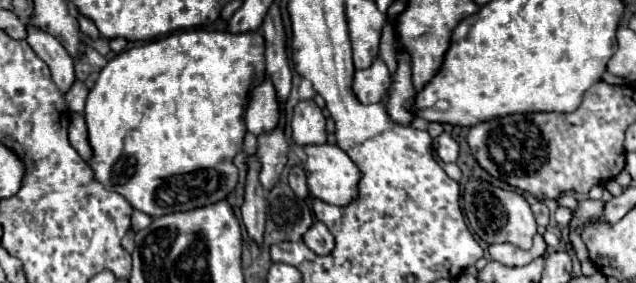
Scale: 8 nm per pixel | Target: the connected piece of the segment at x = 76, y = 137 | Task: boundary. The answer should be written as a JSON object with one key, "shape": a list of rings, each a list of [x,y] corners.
{"shape":[[[71,113],[71,121],[69,121],[69,141],[77,149],[77,153],[85,161],[89,161],[91,147],[87,145],[87,127],[85,127],[85,121],[83,121],[83,115],[81,113]]]}

